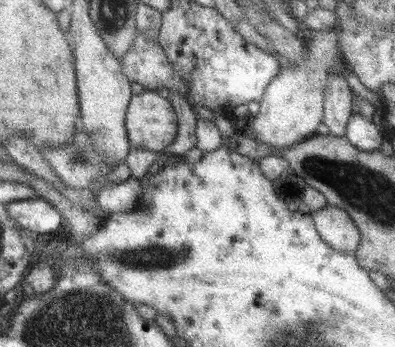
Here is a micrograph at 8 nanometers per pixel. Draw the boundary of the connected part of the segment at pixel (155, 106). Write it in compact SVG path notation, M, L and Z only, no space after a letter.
M146 88L135 96L128 112L132 146L164 152L180 133L180 118L170 98Z

